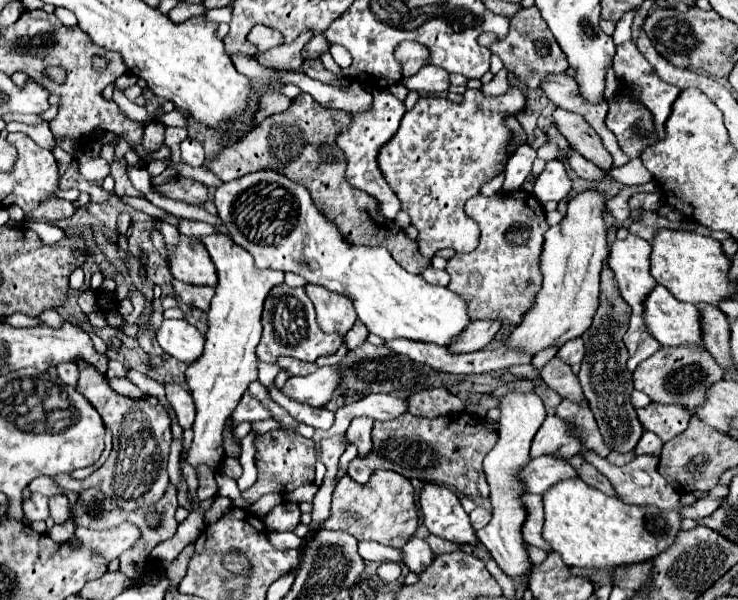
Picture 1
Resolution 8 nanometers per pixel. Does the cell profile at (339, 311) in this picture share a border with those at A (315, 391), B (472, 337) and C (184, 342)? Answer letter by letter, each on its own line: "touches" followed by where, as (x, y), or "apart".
A: apart
B: apart
C: apart

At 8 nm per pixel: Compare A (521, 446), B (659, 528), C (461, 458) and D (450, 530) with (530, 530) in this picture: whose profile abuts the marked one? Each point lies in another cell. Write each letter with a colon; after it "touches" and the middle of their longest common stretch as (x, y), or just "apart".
A: touches (525, 518)
B: touches (543, 523)
C: apart
D: apart

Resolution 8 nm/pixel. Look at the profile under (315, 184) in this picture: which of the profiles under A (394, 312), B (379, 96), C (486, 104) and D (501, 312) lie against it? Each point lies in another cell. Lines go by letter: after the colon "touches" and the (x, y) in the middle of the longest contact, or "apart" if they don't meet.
A: touches (338, 226)
B: touches (346, 176)
C: touches (420, 252)
D: touches (448, 275)

